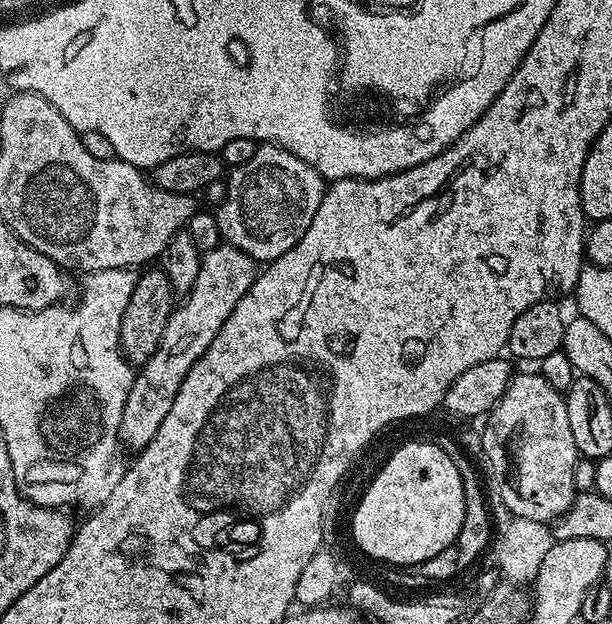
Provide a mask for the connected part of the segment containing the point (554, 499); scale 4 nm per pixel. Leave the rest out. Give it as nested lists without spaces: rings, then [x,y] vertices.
[[[535,370],[525,375],[513,374],[510,385],[492,410],[487,412],[488,424],[480,435],[480,447],[492,474],[494,490],[501,495],[501,501],[508,510],[530,521],[551,524],[570,509],[578,492],[574,485],[574,465],[578,452],[574,445],[574,433],[570,433],[570,413],[567,398],[550,385]]]

